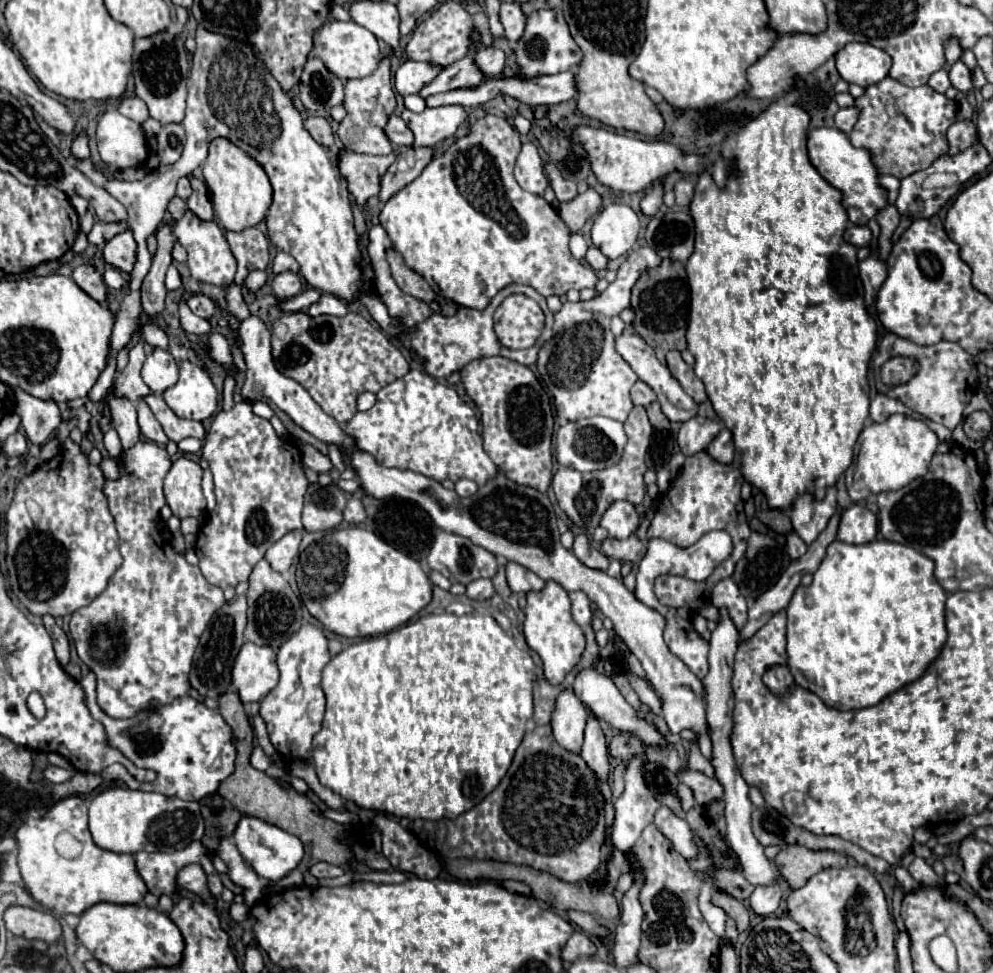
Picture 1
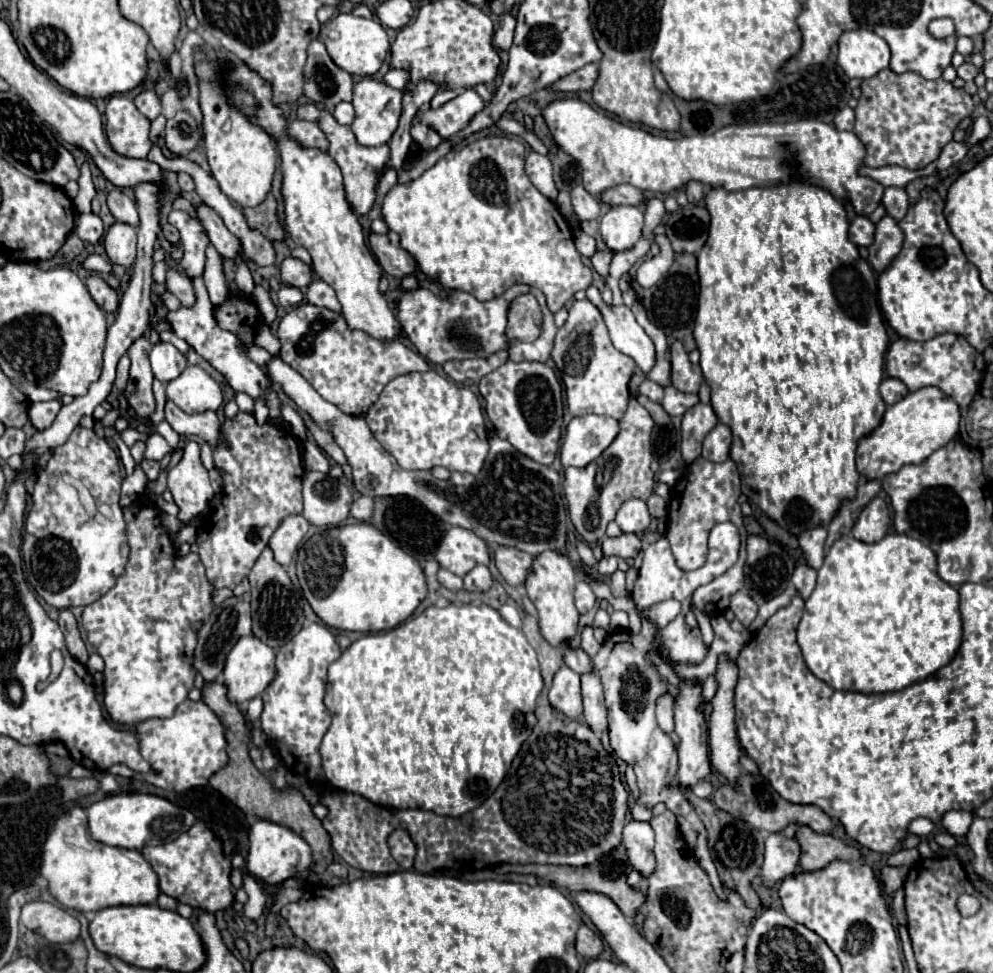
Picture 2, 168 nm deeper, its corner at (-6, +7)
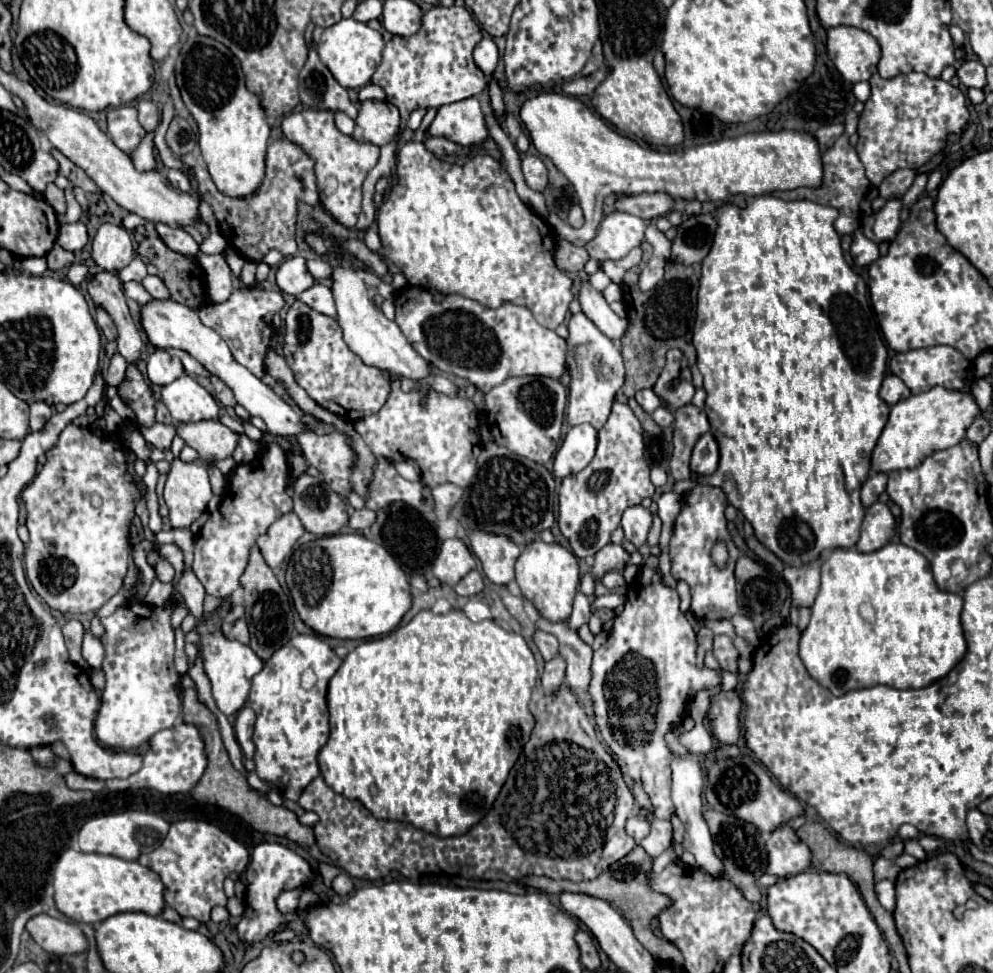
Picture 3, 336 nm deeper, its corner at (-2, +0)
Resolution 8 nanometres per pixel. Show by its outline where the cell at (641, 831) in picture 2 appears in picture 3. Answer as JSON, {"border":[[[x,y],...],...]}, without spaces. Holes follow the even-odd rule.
{"border":[[[631,815],[631,817],[627,819],[625,831],[627,831],[627,835],[629,835],[629,837],[633,837],[633,839],[635,839],[635,843],[641,843],[641,841],[649,835],[649,823],[647,823],[647,821],[637,819],[635,815]]]}

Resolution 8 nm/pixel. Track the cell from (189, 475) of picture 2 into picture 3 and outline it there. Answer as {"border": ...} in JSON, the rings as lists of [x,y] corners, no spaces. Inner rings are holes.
{"border":[[[175,459],[165,483],[165,505],[169,509],[171,527],[185,529],[207,509],[213,497],[209,475],[203,465],[183,463]]]}

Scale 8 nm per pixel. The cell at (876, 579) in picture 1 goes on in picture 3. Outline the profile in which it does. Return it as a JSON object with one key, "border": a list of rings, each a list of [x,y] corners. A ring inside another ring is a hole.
{"border":[[[887,543],[873,553],[839,547],[821,565],[821,589],[811,605],[811,621],[801,633],[799,657],[809,675],[833,695],[875,685],[927,687],[945,677],[967,651],[959,619],[961,607],[963,599],[959,595],[937,589],[927,559],[903,543]]]}

